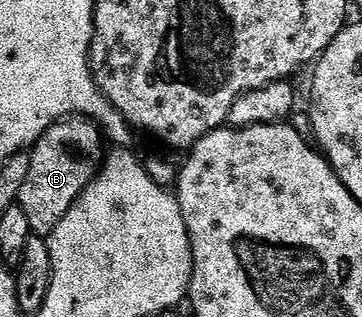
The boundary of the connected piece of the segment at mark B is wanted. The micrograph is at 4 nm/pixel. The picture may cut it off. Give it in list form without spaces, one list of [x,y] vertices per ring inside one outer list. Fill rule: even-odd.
[[[70,117],[65,120],[63,128],[57,123],[49,128],[48,138],[37,141],[40,147],[32,147],[30,151],[30,169],[22,183],[18,205],[26,215],[29,229],[33,236],[47,237],[62,221],[62,217],[76,204],[77,197],[92,181],[88,177],[91,165],[87,156],[73,157],[70,149],[81,147],[96,148],[96,137],[100,129],[87,118]]]

